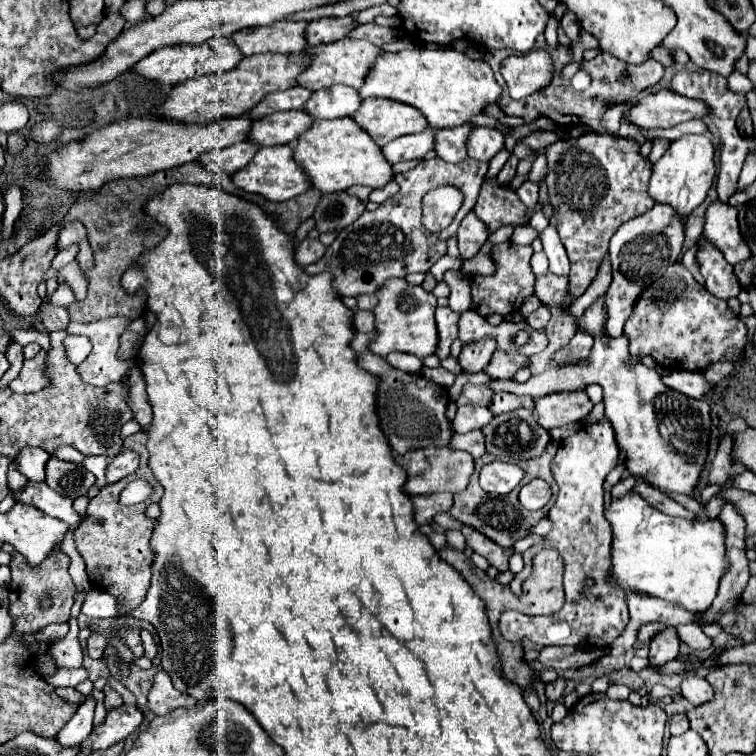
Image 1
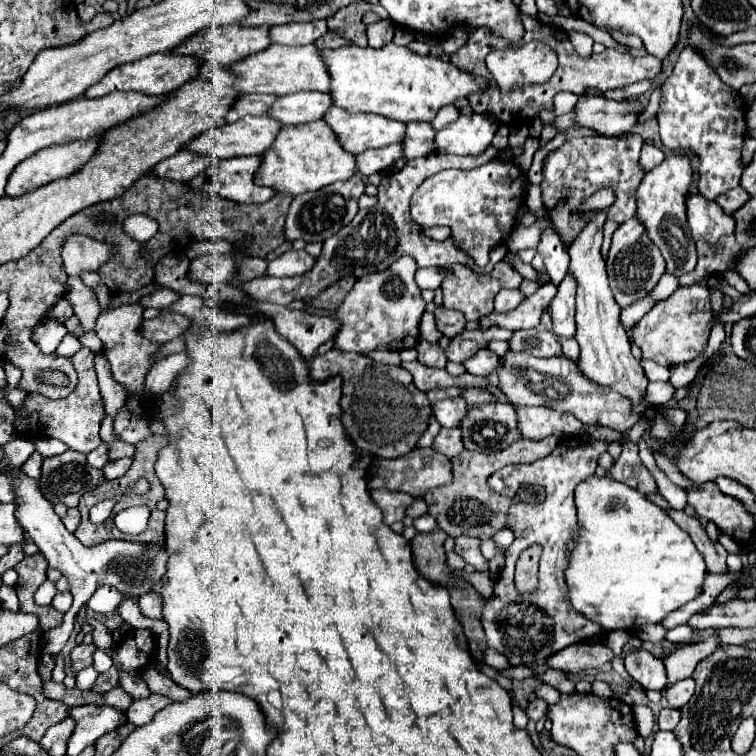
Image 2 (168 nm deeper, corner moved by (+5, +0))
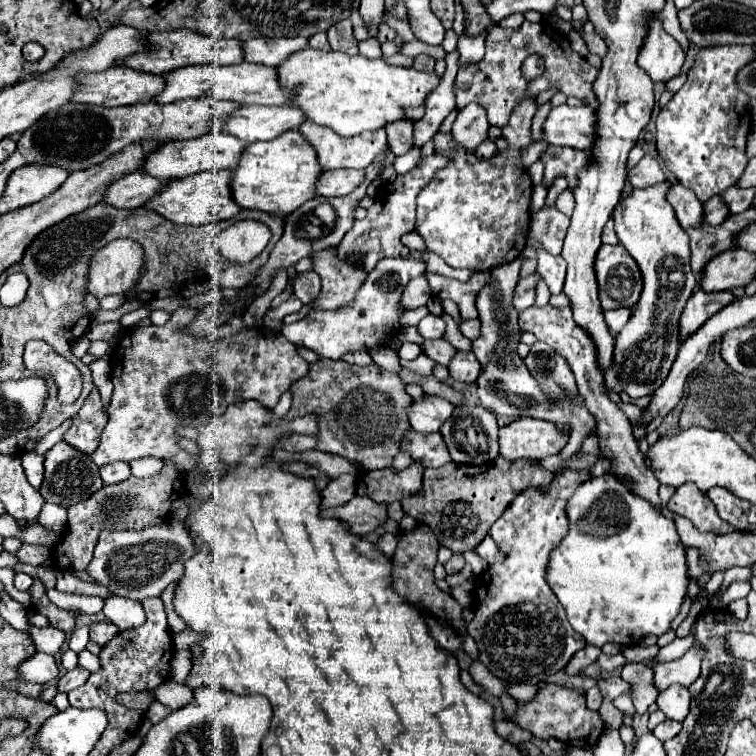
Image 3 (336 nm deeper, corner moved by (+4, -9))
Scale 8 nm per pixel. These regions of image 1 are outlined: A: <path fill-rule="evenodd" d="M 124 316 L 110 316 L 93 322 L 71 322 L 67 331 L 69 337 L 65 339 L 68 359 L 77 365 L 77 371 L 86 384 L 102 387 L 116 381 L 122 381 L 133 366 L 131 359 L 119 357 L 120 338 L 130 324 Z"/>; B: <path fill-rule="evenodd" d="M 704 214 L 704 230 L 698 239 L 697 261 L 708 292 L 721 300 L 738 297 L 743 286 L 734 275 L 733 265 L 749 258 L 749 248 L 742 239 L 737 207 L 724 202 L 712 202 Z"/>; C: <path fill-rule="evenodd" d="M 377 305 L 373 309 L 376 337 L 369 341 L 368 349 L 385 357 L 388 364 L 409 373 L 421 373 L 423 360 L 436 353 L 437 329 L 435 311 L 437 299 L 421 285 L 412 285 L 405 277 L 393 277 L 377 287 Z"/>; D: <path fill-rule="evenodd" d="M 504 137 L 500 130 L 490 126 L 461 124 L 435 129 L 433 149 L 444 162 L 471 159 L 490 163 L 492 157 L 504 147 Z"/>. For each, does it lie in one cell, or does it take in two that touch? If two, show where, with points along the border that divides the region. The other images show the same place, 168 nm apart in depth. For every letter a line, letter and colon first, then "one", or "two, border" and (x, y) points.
A: two, border (70, 334), (84, 335), (92, 346), (87, 356), (77, 365)
B: two, border (700, 237), (710, 243), (732, 265)
C: two, border (384, 356), (391, 351), (404, 351), (413, 353), (422, 360)
D: two, border (473, 127), (464, 139), (464, 154), (467, 158)

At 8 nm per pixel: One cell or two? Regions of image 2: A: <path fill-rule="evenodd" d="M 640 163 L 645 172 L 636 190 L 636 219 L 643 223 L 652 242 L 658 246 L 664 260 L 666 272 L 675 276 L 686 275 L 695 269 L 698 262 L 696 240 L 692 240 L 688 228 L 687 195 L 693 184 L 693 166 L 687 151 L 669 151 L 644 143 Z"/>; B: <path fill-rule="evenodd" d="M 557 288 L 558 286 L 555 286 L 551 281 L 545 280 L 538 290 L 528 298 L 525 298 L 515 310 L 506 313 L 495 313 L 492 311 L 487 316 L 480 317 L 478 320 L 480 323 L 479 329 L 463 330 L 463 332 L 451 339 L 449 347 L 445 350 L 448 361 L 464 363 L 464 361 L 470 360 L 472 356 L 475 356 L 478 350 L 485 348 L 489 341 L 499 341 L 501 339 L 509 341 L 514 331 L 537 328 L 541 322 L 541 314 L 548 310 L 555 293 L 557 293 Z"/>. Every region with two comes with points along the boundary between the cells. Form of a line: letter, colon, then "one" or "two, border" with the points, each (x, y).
A: two, border (667, 152), (665, 157), (656, 166), (645, 173)
B: two, border (479, 328), (484, 330), (489, 326), (498, 326), (513, 331)

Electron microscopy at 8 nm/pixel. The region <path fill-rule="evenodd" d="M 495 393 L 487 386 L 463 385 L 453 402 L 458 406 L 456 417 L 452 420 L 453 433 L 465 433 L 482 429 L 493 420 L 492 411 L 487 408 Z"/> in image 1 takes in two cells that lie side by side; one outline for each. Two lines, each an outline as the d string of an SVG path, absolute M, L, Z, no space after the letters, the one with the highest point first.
M467 384L463 385L459 396L457 396L456 399L453 399L453 402L456 403L456 406L476 405L487 407L494 394L495 393L487 386Z
M461 405L456 410L456 417L452 420L453 433L465 433L482 429L493 420L492 411L487 407L476 405Z

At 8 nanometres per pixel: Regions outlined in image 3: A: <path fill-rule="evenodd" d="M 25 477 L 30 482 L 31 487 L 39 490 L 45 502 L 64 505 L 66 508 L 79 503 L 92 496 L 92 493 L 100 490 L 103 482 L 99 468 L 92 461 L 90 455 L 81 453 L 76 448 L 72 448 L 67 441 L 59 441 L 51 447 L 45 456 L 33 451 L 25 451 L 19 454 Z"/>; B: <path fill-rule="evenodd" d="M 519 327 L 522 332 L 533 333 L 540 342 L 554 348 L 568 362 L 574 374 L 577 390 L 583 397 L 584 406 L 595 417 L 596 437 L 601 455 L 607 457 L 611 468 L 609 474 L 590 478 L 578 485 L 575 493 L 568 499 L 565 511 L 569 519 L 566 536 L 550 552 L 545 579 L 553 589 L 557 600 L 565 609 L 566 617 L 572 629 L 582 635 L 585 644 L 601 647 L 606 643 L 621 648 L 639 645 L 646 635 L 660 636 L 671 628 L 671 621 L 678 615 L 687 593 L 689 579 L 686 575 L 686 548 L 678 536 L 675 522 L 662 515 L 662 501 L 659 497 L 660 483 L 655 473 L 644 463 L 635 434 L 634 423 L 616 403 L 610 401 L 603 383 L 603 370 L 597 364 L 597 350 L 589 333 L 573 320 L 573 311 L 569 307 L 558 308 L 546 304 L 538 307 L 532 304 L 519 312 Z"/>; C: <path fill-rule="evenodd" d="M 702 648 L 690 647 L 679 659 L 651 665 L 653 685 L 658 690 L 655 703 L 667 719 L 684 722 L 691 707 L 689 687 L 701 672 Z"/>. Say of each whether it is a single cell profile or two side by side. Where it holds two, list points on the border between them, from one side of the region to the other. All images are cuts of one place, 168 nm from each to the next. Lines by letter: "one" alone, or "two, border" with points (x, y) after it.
A: two, border (45, 456), (43, 462), (44, 472), (38, 487), (39, 489)
B: two, border (609, 474), (611, 473), (637, 496), (649, 501), (660, 512)
C: two, border (688, 688), (683, 684), (674, 683), (658, 691)

